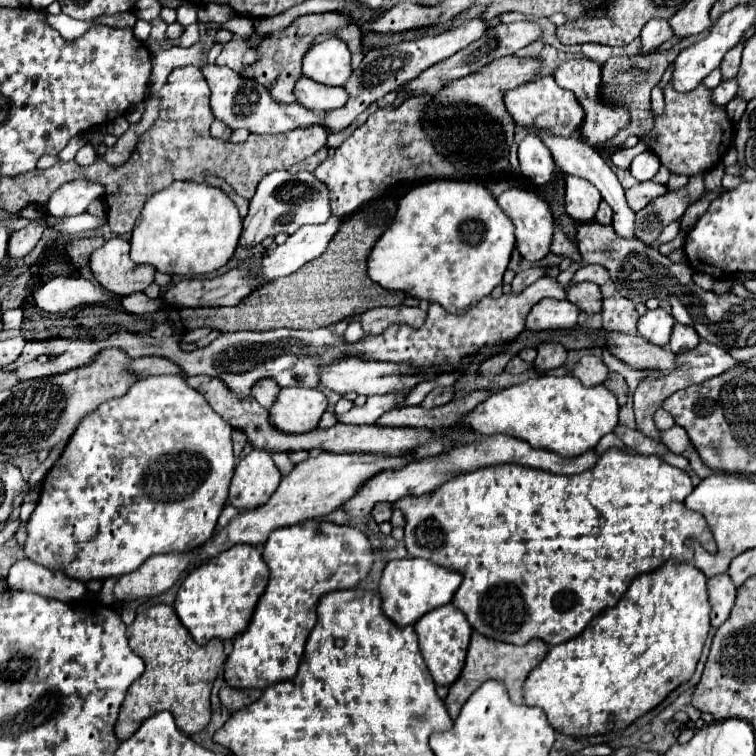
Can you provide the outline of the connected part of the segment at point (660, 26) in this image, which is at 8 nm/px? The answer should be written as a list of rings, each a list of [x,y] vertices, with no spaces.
[[[651,20],[641,30],[641,54],[657,50],[663,42],[671,40],[673,30],[667,20]]]

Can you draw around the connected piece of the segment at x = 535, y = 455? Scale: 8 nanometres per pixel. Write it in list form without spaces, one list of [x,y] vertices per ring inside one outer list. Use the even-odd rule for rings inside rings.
[[[499,434],[499,436],[491,436],[491,438],[481,438],[479,442],[473,442],[467,446],[457,446],[443,456],[415,460],[415,462],[407,464],[405,468],[399,468],[399,472],[379,472],[379,476],[375,476],[375,480],[369,480],[367,484],[363,484],[363,488],[359,488],[359,492],[355,492],[355,496],[351,496],[351,500],[347,500],[347,504],[343,504],[341,508],[353,518],[357,518],[357,516],[363,518],[379,502],[395,502],[395,500],[401,500],[403,496],[427,494],[457,474],[471,472],[471,470],[483,468],[483,466],[493,466],[493,464],[515,462],[515,464],[523,464],[523,466],[531,466],[531,468],[541,468],[541,470],[547,470],[553,474],[579,474],[579,472],[585,472],[587,468],[593,468],[597,464],[597,460],[599,460],[599,454],[595,450],[589,450],[575,458],[563,458],[549,450],[531,448],[525,440],[517,440],[517,438]]]

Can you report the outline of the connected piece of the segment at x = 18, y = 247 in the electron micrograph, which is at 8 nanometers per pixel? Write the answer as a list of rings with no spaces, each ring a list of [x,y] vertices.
[[[33,220],[31,224],[27,224],[25,228],[17,230],[11,234],[11,242],[7,244],[7,256],[9,258],[23,258],[27,256],[35,244],[39,242],[41,234],[45,230],[45,220]]]

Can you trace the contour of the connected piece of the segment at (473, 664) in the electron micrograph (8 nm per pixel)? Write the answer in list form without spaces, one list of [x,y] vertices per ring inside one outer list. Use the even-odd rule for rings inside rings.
[[[473,632],[465,668],[463,668],[459,680],[455,680],[455,684],[449,686],[449,694],[445,698],[445,708],[447,708],[449,716],[455,720],[459,716],[459,710],[465,704],[465,700],[487,680],[503,682],[511,700],[515,704],[523,704],[523,682],[529,676],[529,672],[545,658],[547,650],[549,650],[549,646],[543,640],[531,640],[525,646],[515,646],[515,644],[505,644],[505,642],[485,638],[479,632]]]

